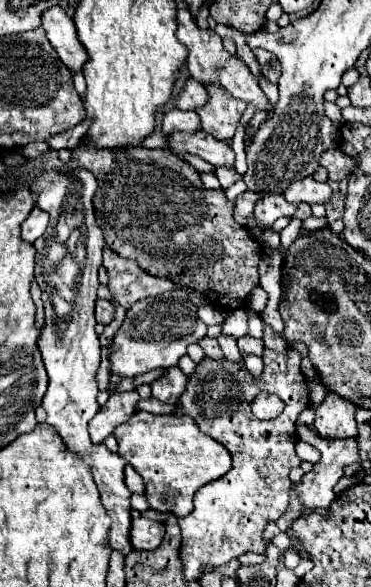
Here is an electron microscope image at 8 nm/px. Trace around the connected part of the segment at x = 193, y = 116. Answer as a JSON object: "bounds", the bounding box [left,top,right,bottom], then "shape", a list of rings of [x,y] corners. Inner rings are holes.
{"bounds":[163,109,199,133],"shape":[[[171,109],[163,115],[163,133],[197,131],[197,129],[199,129],[199,115],[195,111]]]}

